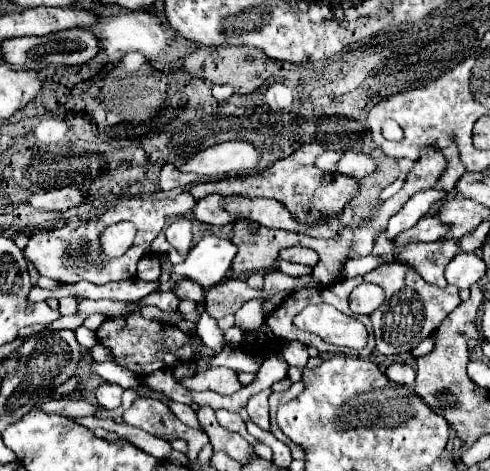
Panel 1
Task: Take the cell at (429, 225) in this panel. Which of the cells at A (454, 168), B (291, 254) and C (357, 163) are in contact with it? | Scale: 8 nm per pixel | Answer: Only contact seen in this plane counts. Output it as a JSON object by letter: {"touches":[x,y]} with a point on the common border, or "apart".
{"A":"apart","B":"apart","C":"apart"}

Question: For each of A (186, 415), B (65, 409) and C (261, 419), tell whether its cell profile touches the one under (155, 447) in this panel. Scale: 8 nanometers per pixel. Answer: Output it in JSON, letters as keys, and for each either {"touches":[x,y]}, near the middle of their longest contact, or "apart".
{"A":"apart","B":{"touches":[83,416]},"C":"apart"}

